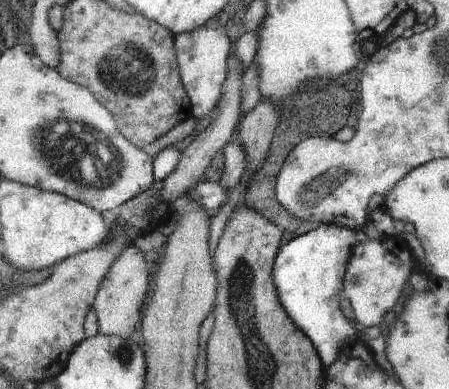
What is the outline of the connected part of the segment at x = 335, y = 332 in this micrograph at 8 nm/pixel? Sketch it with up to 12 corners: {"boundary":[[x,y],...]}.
{"boundary":[[359,231],[281,245],[273,284],[324,369],[358,339],[340,310]]}

